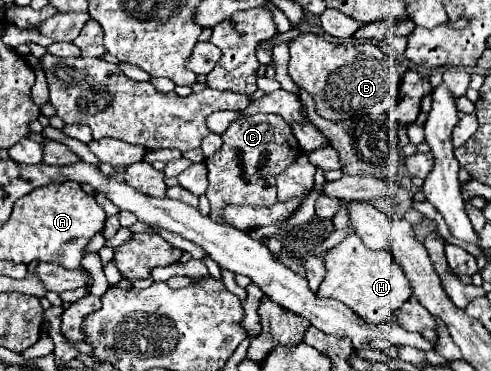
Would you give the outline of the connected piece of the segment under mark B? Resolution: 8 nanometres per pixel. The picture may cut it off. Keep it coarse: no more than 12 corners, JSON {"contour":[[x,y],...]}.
{"contour":[[290,41],[324,119],[388,113],[402,73],[372,41]]}

